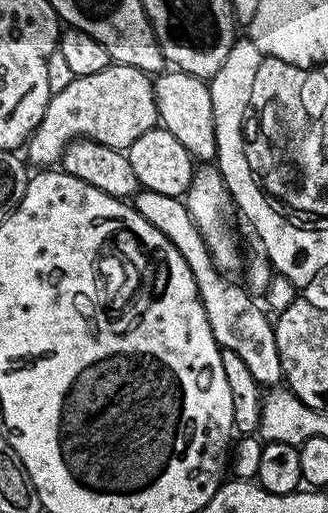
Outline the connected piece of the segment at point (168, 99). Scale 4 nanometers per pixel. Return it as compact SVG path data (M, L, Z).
M168 69L155 76L152 88L156 94L156 108L160 114L159 126L178 137L178 145L182 145L182 149L186 149L193 160L215 160L214 101L211 86L205 80L185 71Z

